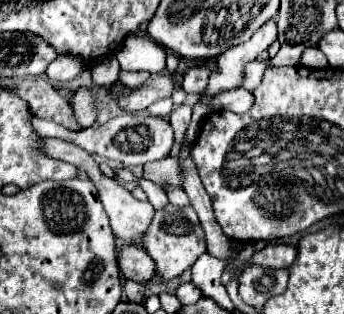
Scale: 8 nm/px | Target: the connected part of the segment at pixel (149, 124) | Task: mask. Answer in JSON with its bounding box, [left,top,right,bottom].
[33,114,173,166]

